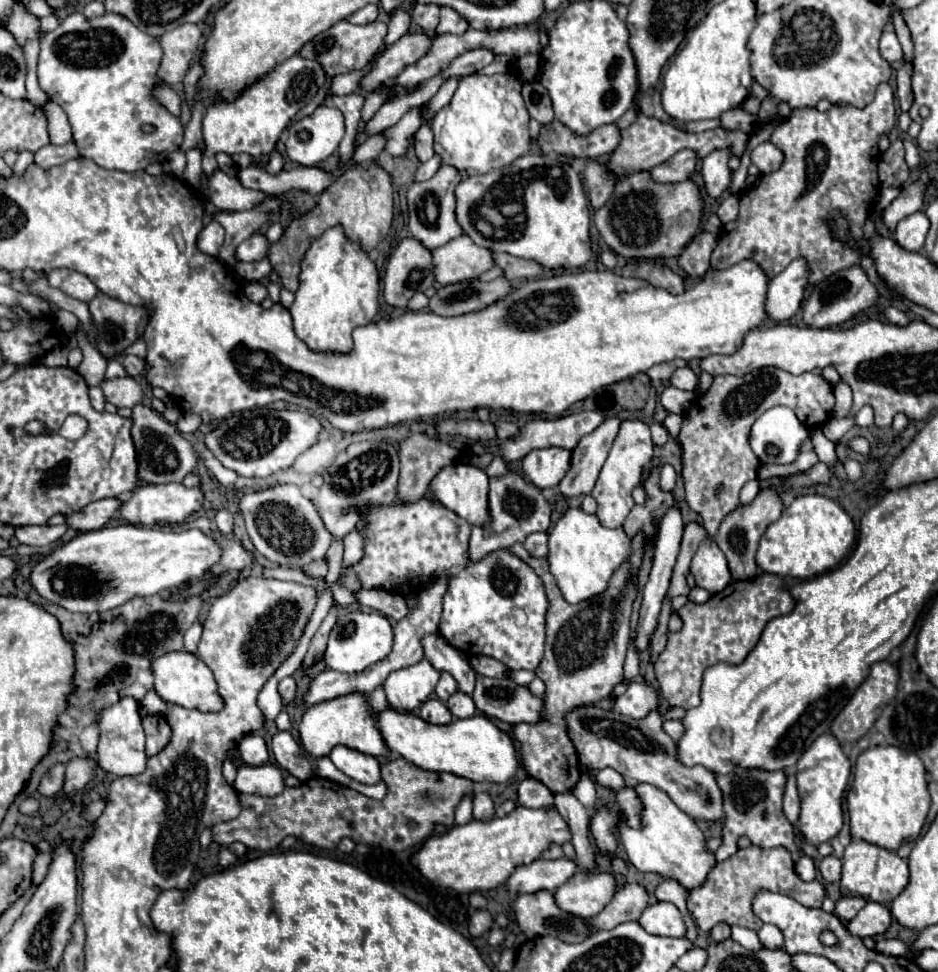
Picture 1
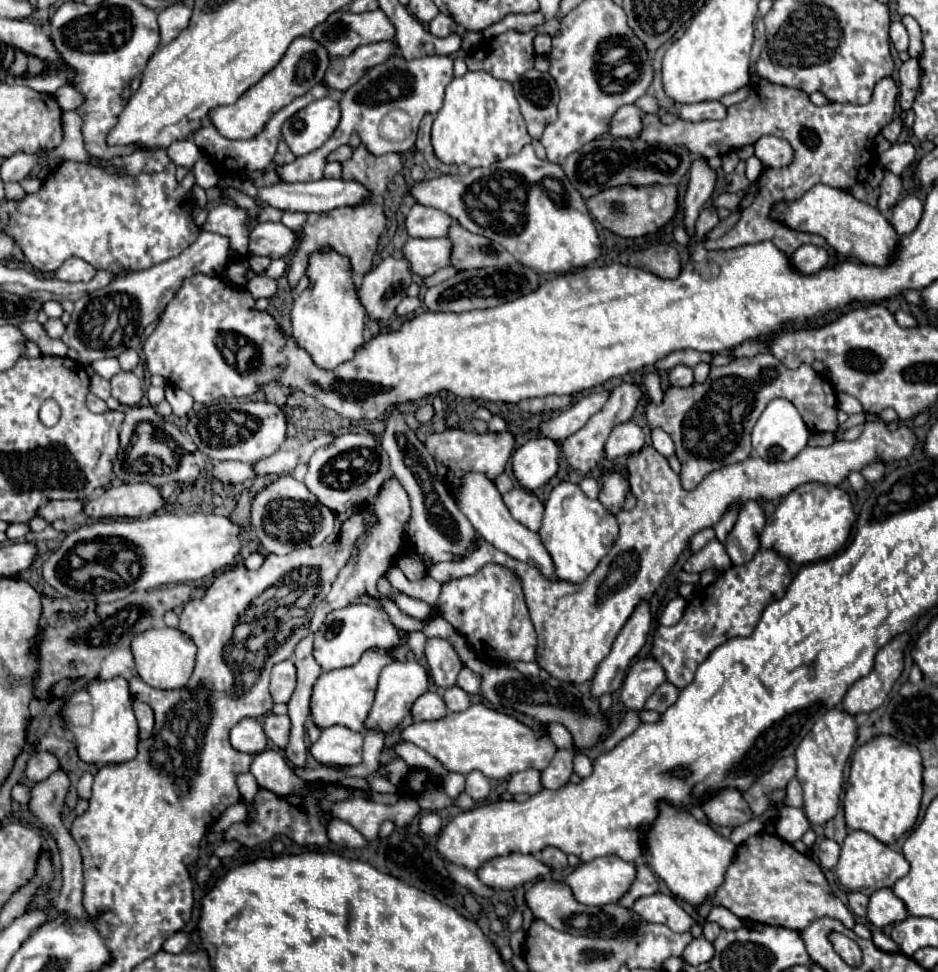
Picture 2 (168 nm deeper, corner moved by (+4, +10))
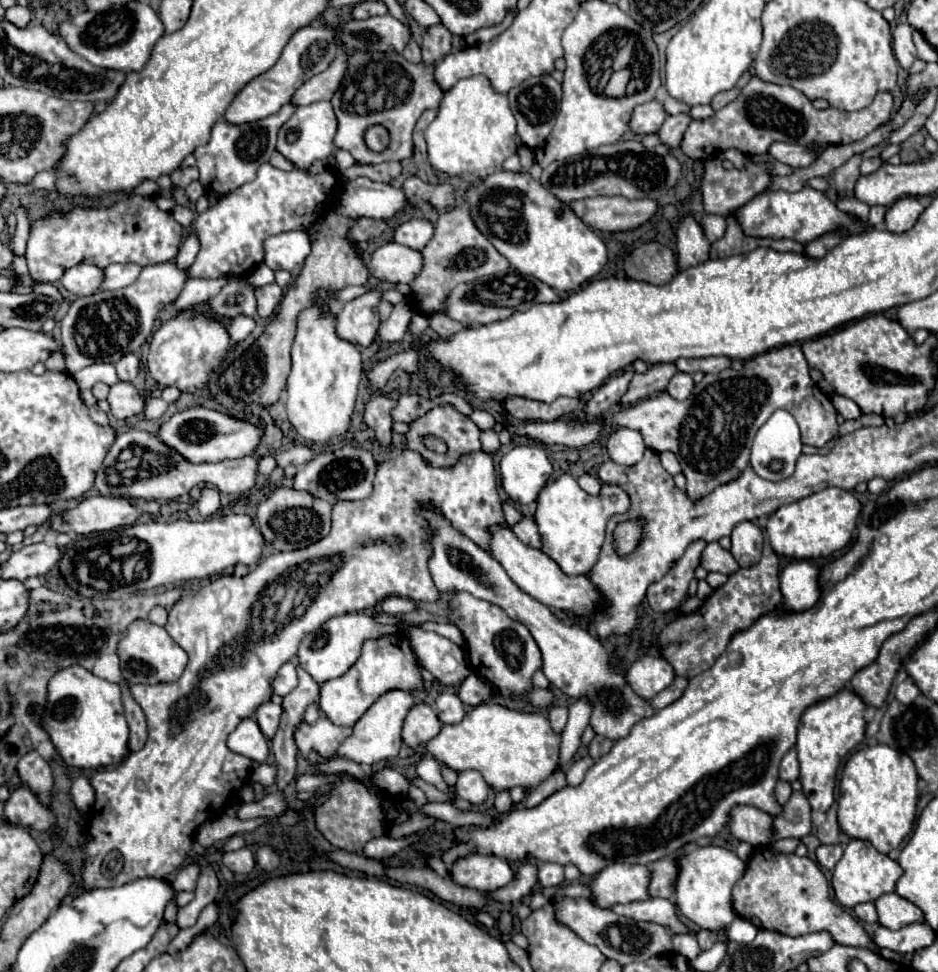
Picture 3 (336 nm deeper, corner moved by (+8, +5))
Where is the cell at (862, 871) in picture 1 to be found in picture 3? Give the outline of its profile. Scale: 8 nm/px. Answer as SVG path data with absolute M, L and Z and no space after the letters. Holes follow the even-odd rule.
M851 840L845 846L845 852L833 870L831 884L839 904L853 908L855 904L875 902L881 894L893 892L895 882L899 880L901 874L903 874L903 868L895 860L891 860L887 854L881 854L877 848L873 848L873 844L865 840Z

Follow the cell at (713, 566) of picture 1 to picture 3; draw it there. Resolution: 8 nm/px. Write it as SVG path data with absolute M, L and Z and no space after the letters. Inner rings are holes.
M709 542L707 548L701 554L701 566L707 572L721 572L721 574L733 574L739 564L735 562L735 558L731 556L731 552L723 550L717 542Z

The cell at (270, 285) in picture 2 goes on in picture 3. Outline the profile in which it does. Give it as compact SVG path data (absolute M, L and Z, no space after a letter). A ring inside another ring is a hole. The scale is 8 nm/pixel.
M267 284L261 288L255 288L255 298L257 298L257 314L263 318L269 318L275 314L279 300L283 296L283 290L277 284Z

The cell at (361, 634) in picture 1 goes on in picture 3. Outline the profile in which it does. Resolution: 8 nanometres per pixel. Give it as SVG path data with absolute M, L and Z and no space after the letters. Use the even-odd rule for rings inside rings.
M349 612L343 616L333 616L321 628L317 628L315 632L311 632L309 636L303 638L297 658L299 658L299 664L315 678L315 682L323 684L331 678L343 676L355 664L365 640L391 636L395 632L397 632L395 626L381 624L371 614L365 614L365 612Z

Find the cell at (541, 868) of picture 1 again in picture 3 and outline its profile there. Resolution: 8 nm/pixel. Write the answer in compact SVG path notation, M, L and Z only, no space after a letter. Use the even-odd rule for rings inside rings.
M471 854L467 858L459 858L453 864L451 880L465 888L491 892L491 890L507 886L513 880L513 870L509 862L503 858Z

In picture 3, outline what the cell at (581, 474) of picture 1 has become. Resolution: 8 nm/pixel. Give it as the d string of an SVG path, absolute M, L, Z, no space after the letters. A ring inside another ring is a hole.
M661 364L647 370L647 374L633 374L633 380L627 388L627 392L621 396L621 404L635 404L637 400L645 400L653 394L659 394L667 388L669 378L675 374L675 364Z

